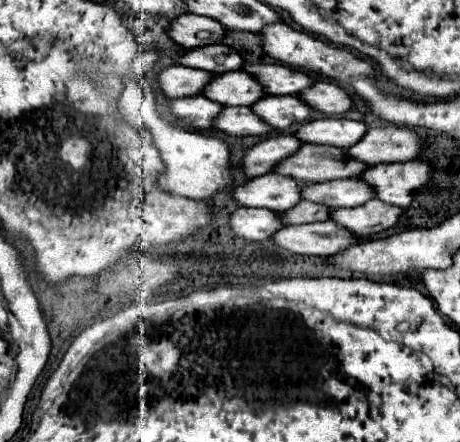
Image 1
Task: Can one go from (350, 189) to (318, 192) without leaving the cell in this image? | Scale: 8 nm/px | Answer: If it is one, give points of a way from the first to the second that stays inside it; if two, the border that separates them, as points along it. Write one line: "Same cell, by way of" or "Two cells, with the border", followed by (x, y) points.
Same cell, by way of (334, 190)

